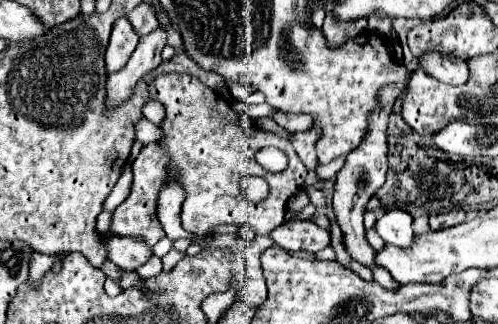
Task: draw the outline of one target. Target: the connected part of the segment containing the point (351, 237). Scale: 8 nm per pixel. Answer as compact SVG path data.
M389 85L389 89L381 91L381 109L377 109L377 113L373 113L373 117L369 117L369 137L365 137L365 141L353 149L353 153L349 153L343 169L337 173L337 181L335 181L335 195L333 195L333 211L337 217L337 223L343 231L343 239L345 239L345 247L351 253L353 259L357 259L359 263L367 265L373 271L373 277L379 285L383 285L385 289L399 289L401 283L397 283L391 273L375 263L375 255L377 251L369 245L367 237L365 237L365 227L363 227L363 213L365 213L365 205L367 201L377 193L377 189L385 183L385 173L387 173L387 119L391 115L391 107L395 103L395 99L401 95L401 85Z

